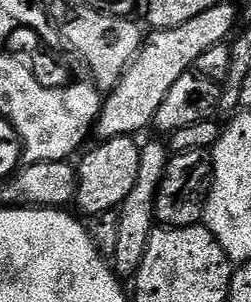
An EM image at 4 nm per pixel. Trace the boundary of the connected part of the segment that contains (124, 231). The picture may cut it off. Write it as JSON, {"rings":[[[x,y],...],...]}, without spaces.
{"rings":[[[144,142],[140,148],[142,164],[138,164],[138,180],[130,196],[118,207],[120,219],[118,220],[118,248],[114,259],[114,269],[121,279],[128,280],[140,271],[146,248],[150,244],[150,236],[157,229],[156,221],[156,193],[164,179],[168,167],[170,150],[167,145],[160,142]]]}

